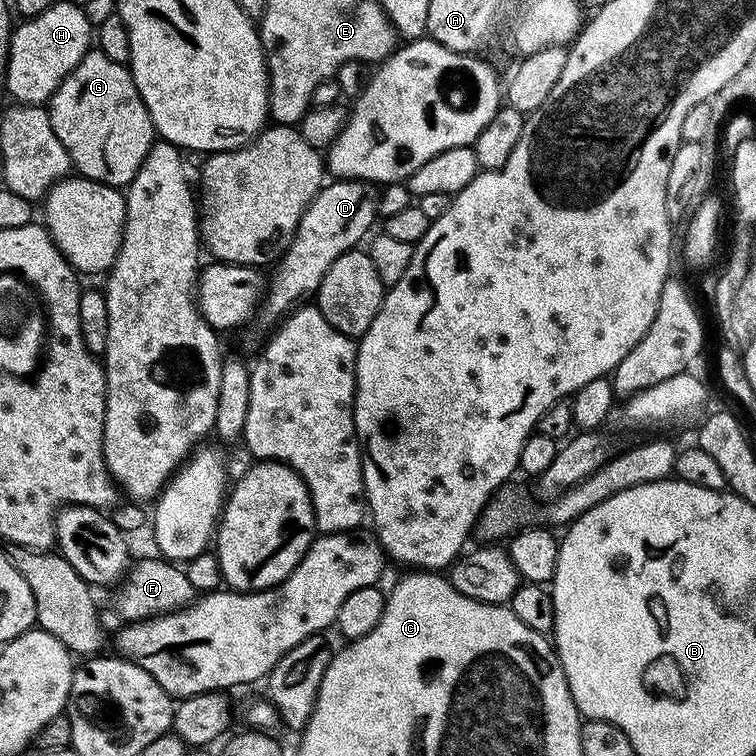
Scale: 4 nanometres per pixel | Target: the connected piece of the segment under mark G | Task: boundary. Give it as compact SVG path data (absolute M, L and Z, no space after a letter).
M89 50L60 83L47 109L54 134L66 146L79 175L123 189L138 174L153 144L154 129L132 73L125 65L106 58L104 52Z

